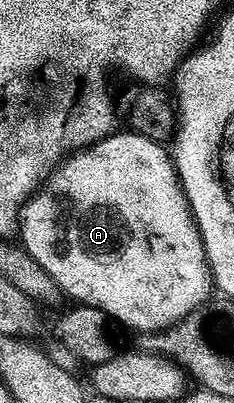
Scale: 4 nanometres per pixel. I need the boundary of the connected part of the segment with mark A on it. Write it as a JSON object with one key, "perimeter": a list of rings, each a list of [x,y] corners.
{"perimeter":[[[117,131],[106,139],[97,141],[95,145],[86,145],[69,152],[63,162],[55,166],[44,178],[40,188],[24,202],[18,222],[18,241],[22,248],[43,267],[46,275],[50,275],[50,279],[61,294],[64,292],[66,296],[73,297],[71,299],[73,302],[101,309],[113,322],[121,321],[132,329],[141,329],[141,334],[147,335],[175,325],[183,317],[195,311],[199,305],[204,304],[209,300],[211,293],[208,292],[213,292],[214,282],[212,272],[208,270],[206,251],[196,220],[192,217],[192,208],[188,206],[184,188],[180,186],[180,177],[176,173],[169,150],[161,142],[151,141],[146,135],[135,131],[127,132]]]}

